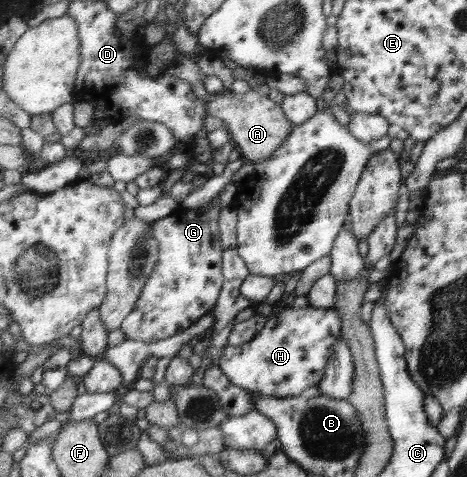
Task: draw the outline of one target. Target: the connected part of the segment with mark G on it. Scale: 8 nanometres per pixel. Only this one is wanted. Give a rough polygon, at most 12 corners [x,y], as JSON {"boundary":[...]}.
{"boundary":[[181,204],[153,224],[161,257],[130,339],[172,338],[214,312],[220,211]]}

